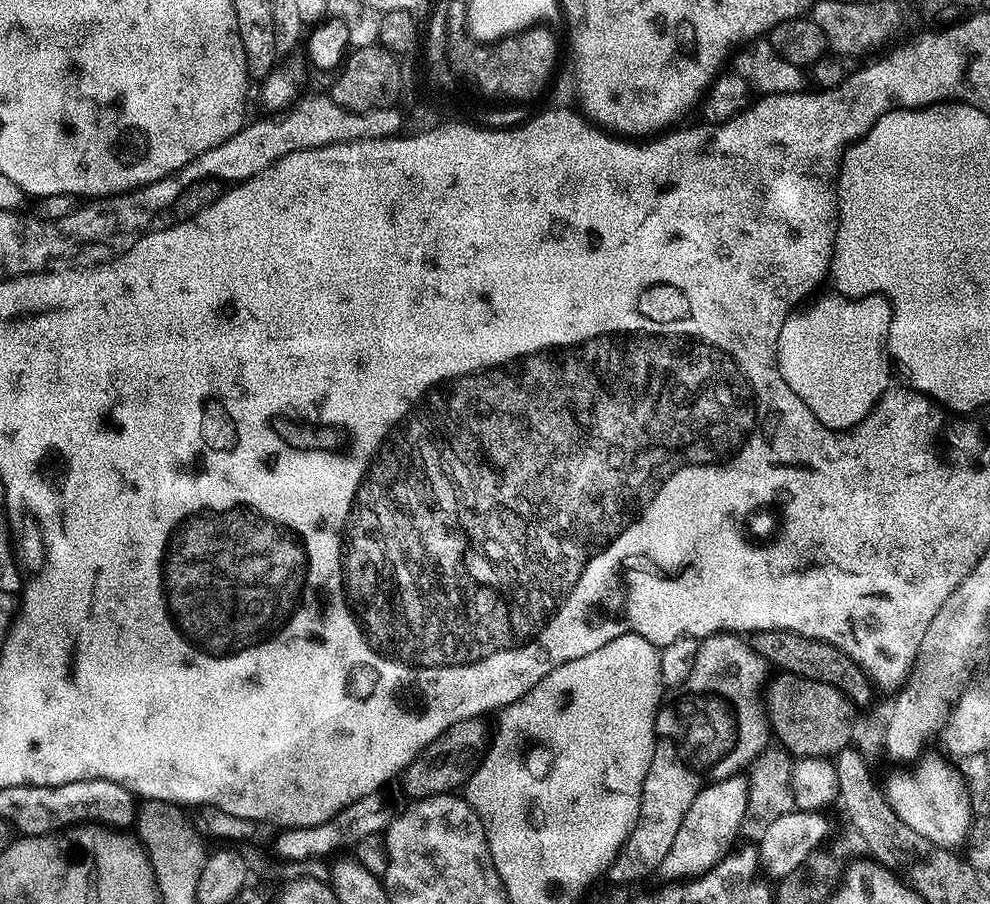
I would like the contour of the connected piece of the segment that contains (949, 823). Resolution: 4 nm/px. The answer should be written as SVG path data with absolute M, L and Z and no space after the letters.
M923 760L915 765L917 768L913 772L896 772L889 778L886 799L896 818L910 826L910 830L922 834L922 838L940 848L959 849L959 844L969 839L974 828L972 800L959 774L946 761Z

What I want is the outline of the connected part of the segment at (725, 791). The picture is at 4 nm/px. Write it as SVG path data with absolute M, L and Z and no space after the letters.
M744 774L707 784L698 794L698 798L690 802L670 850L658 865L659 871L664 871L668 875L667 879L672 882L680 882L685 878L709 872L737 843L736 835L741 835L744 826L747 797L748 777Z

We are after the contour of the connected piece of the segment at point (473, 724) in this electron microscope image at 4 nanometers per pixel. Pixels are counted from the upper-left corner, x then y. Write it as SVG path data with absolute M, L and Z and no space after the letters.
M484 718L463 720L450 726L450 730L443 732L433 744L428 744L403 773L405 790L413 792L413 797L423 798L433 794L452 794L463 789L481 759L482 749L489 735L486 721Z

